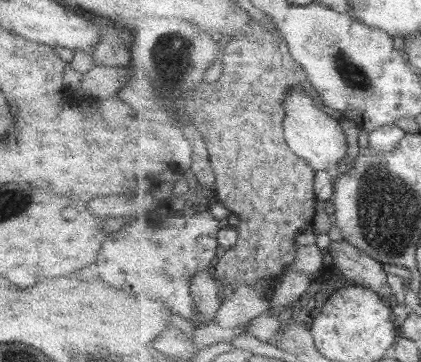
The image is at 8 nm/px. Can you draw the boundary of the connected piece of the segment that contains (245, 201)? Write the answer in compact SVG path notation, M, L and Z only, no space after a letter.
M267 17L273 31L267 31L259 22L251 23L252 31L246 37L234 38L226 45L222 56L223 74L214 84L202 83L194 92L183 97L194 125L198 127L209 149L210 162L216 176L215 195L230 212L239 217L237 244L217 259L213 275L222 288L236 283L251 285L255 291L271 289L277 279L296 261L297 237L308 225L313 225L319 201L315 192L315 169L294 155L286 143L282 121L287 116L282 99L286 93L308 79L303 65L292 58L288 43L272 18Z

